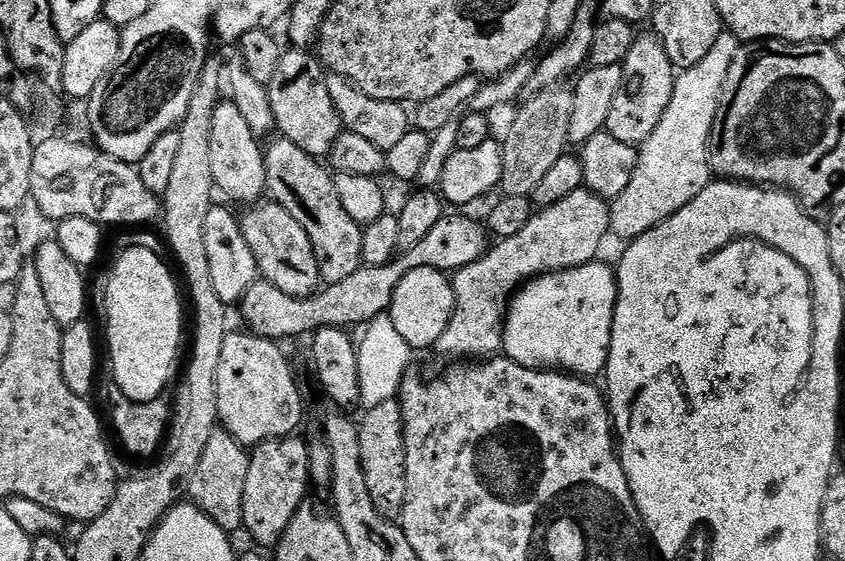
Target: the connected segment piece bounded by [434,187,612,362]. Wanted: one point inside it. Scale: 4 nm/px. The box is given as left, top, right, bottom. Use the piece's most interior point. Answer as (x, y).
(567, 234)

